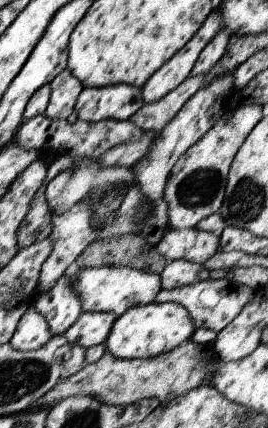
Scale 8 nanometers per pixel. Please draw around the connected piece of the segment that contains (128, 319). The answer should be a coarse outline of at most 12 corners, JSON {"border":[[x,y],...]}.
{"border":[[173,302],[137,304],[105,341],[122,360],[149,359],[196,327]]}

